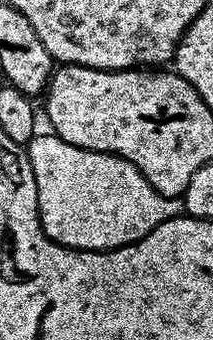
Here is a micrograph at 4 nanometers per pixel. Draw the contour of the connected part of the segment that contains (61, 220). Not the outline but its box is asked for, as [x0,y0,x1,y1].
[27,133,183,251]

